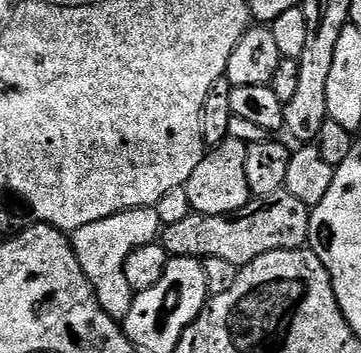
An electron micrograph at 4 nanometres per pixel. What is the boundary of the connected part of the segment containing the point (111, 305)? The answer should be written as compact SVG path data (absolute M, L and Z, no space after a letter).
M150 207L128 209L107 219L99 219L99 223L87 223L87 227L79 227L71 235L73 250L79 259L79 267L83 267L83 275L95 291L98 303L116 321L124 322L135 296L133 288L127 283L127 275L123 275L127 255L131 255L133 249L154 244L162 228L156 208Z

